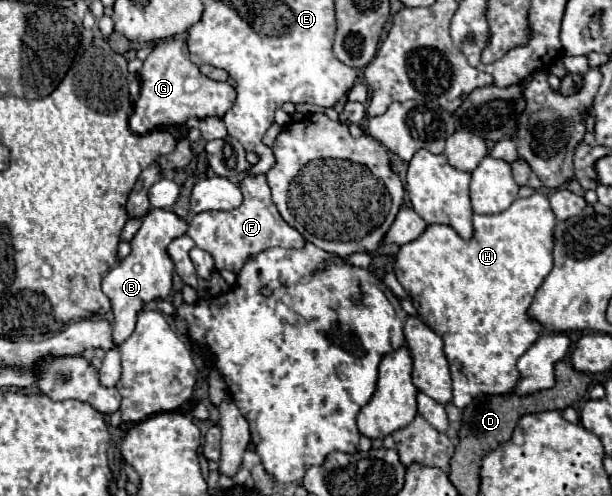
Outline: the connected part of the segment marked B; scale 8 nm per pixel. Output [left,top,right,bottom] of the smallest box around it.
[102,208,186,346]

